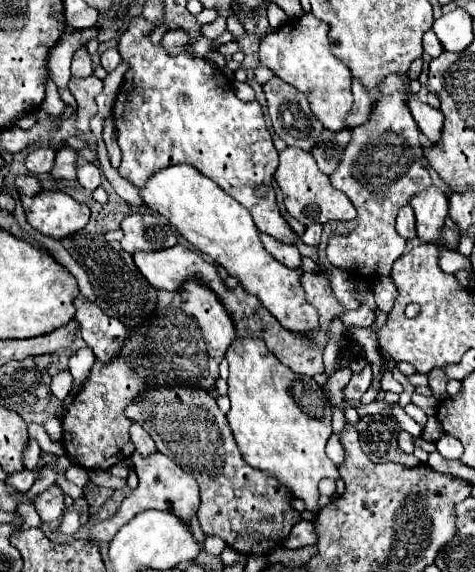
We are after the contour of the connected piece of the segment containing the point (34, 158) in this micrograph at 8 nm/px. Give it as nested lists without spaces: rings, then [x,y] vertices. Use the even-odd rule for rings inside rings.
[[[41,146],[35,148],[33,152],[29,152],[29,156],[25,158],[25,166],[31,174],[45,174],[51,172],[55,162],[55,150],[51,146]]]

